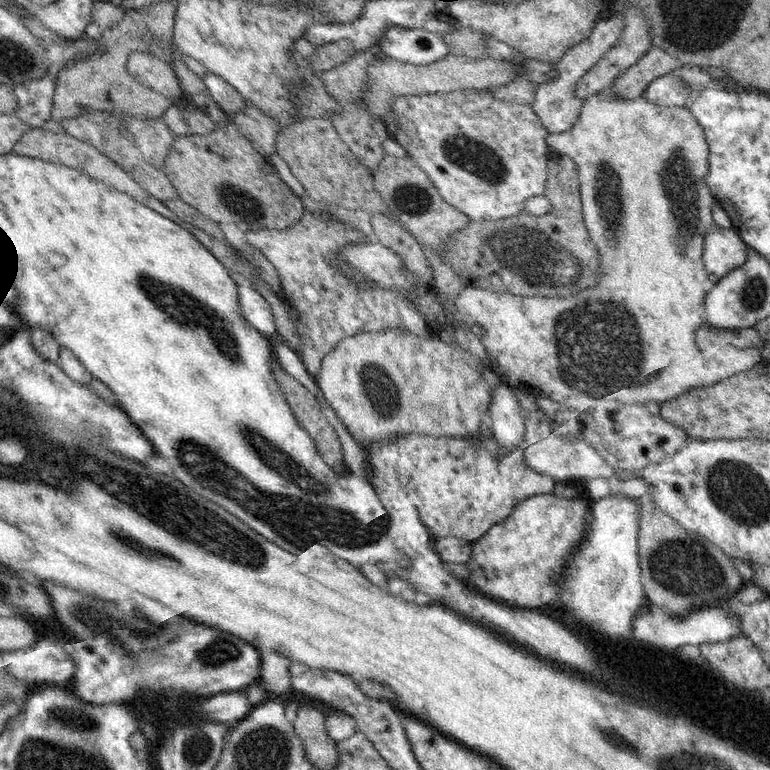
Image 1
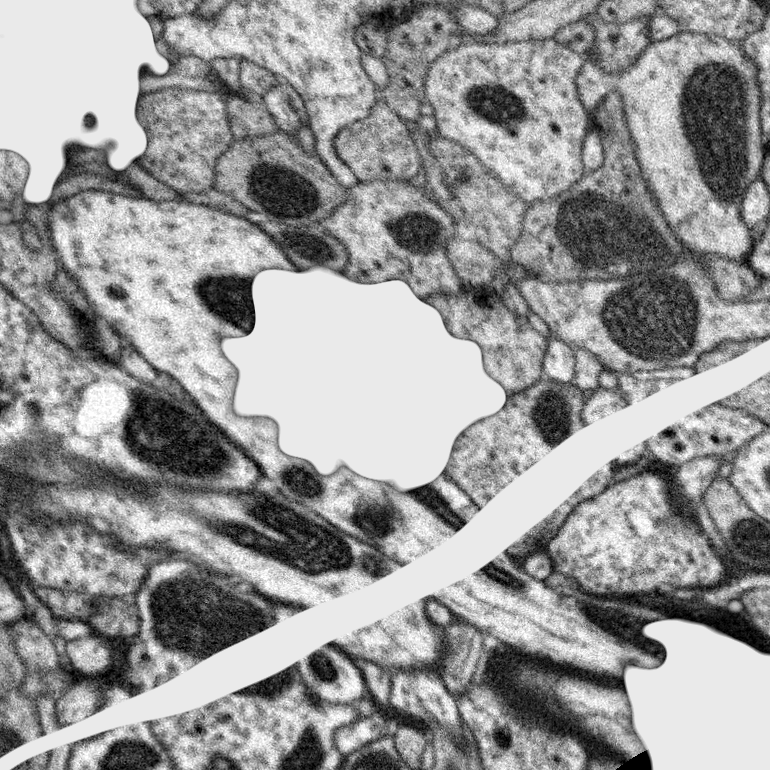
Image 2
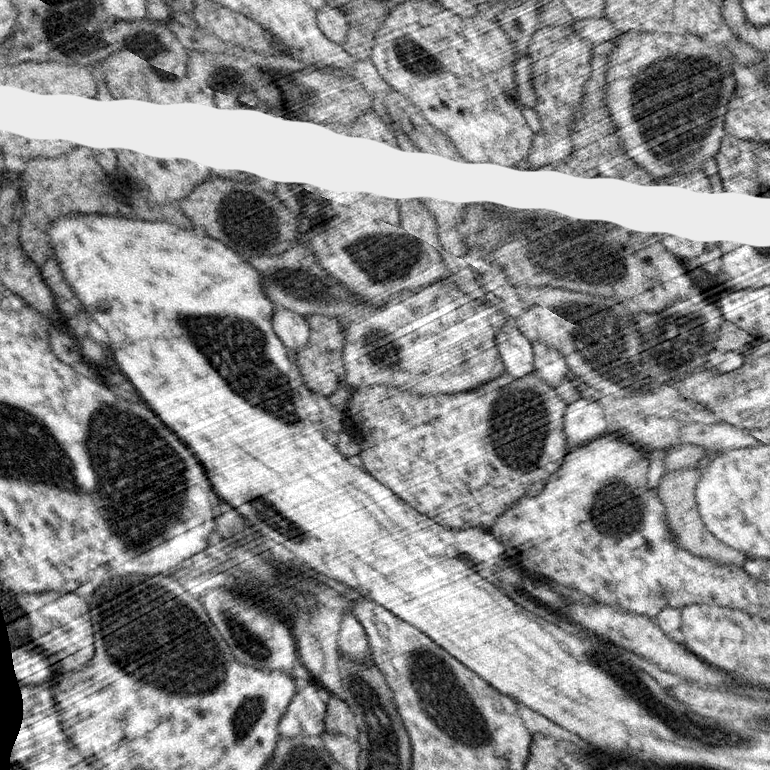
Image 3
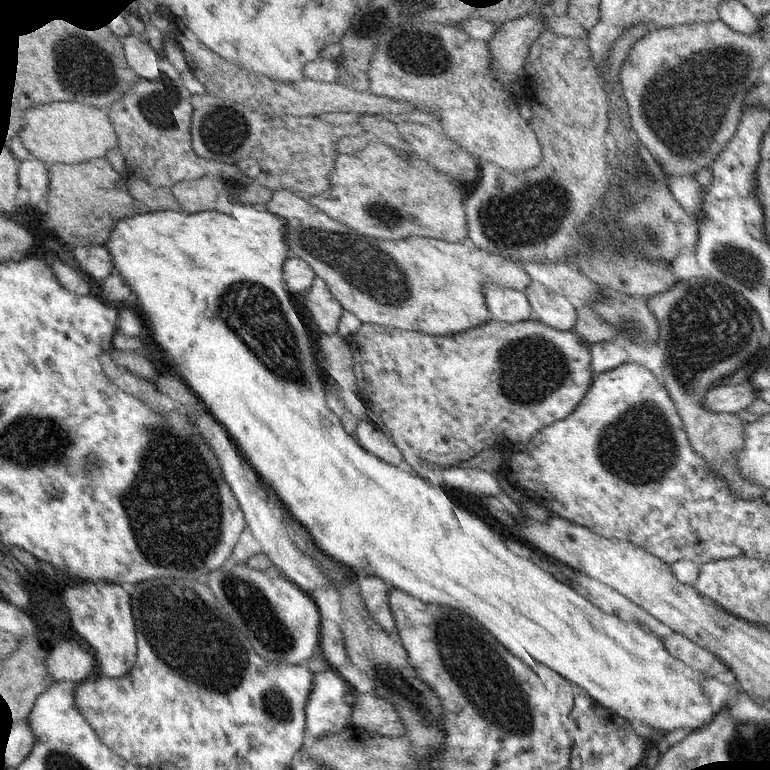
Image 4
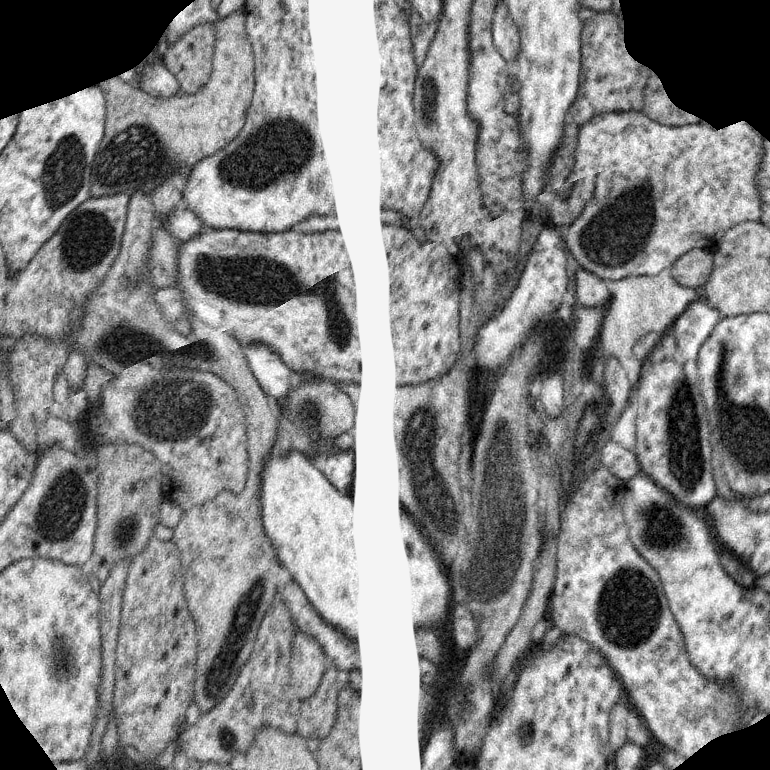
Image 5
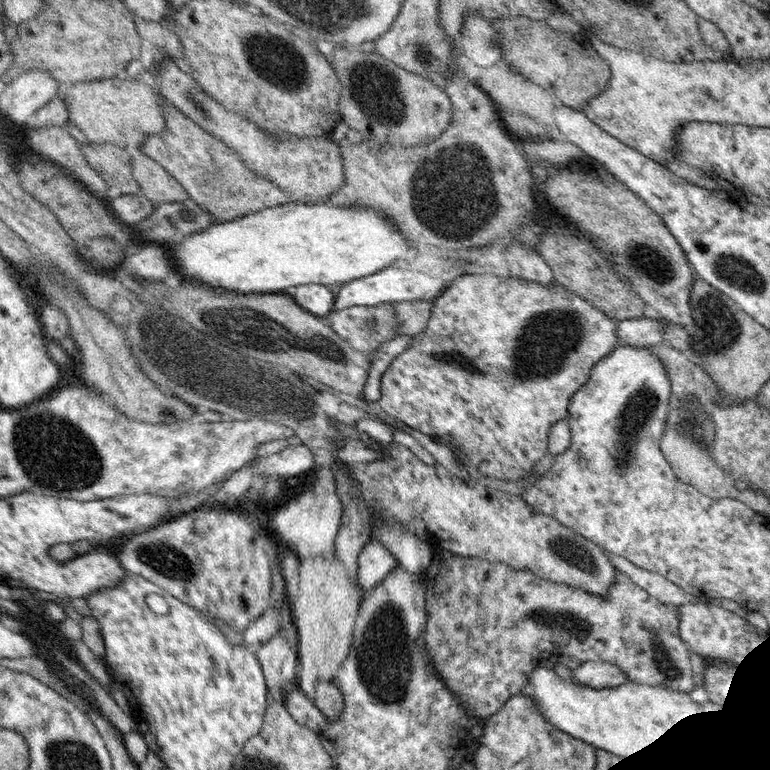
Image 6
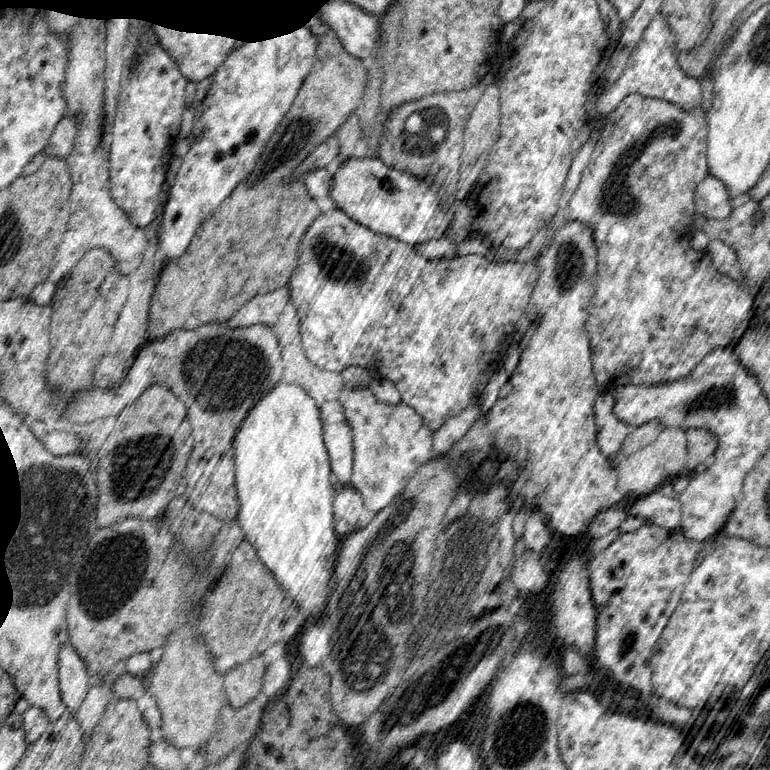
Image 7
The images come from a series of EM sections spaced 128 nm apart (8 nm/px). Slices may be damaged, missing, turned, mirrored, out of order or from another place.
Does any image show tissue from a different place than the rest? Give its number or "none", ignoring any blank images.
none

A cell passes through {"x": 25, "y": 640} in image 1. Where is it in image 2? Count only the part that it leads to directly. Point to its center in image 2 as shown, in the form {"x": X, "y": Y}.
{"x": 91, "y": 657}

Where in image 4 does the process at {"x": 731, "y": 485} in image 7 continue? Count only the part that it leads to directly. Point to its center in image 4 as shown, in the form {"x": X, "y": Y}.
{"x": 512, "y": 733}

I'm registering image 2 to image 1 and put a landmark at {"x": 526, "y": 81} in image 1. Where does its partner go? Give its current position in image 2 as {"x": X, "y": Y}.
{"x": 558, "y": 29}

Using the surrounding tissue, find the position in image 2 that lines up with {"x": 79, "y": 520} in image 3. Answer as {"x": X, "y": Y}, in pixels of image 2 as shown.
{"x": 122, "y": 518}

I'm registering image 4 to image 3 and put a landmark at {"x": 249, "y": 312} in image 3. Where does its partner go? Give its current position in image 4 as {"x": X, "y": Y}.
{"x": 262, "y": 277}

